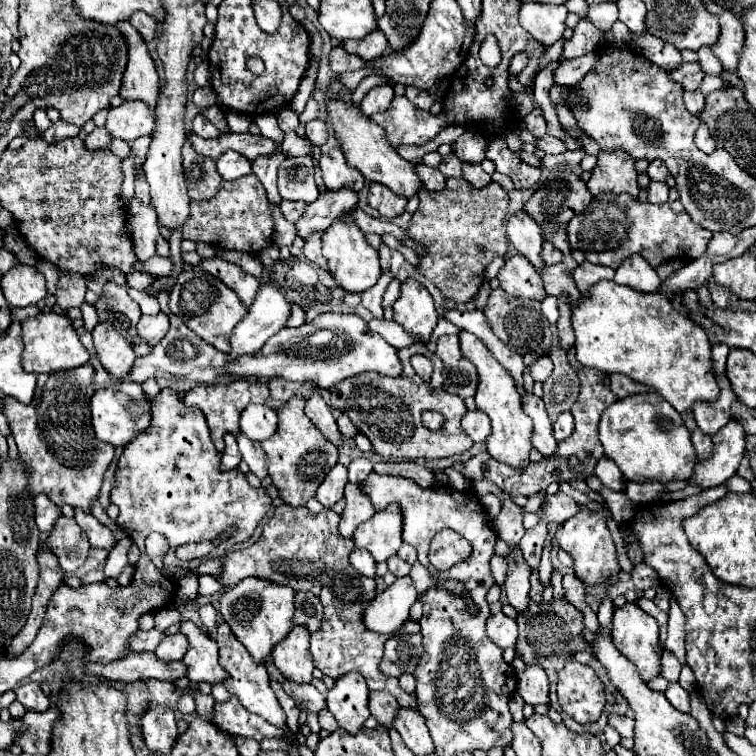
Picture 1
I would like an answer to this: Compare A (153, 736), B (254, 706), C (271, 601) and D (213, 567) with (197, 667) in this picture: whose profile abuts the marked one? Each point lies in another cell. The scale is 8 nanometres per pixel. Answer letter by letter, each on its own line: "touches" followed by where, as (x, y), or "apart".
A: apart
B: touches (219, 662)
C: apart
D: apart

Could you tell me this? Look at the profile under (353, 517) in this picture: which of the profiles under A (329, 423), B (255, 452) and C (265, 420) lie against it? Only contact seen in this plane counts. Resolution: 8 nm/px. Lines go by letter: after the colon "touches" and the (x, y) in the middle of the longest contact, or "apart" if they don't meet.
A: apart
B: apart
C: apart

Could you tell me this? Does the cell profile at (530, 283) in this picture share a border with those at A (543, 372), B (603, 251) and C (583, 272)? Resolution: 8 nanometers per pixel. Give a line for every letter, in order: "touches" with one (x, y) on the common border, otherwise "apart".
A: apart
B: apart
C: apart

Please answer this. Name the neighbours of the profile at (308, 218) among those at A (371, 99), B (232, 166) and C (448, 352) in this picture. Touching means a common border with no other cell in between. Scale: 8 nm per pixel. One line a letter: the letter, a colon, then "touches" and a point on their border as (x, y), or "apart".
A: apart
B: apart
C: apart

